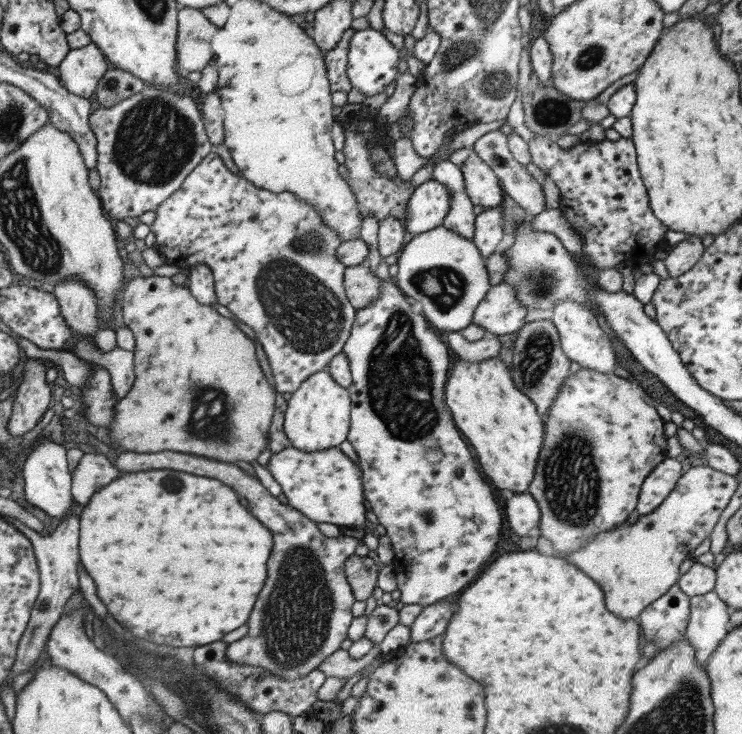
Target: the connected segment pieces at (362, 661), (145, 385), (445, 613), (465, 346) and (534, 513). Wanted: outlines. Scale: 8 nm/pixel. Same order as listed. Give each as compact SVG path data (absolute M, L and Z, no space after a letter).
M373 645L365 656L358 659L351 658L347 651L339 648L333 654L327 655L317 669L323 672L326 678L350 679L365 668L376 654L380 654L379 645Z
M151 275L148 277L135 277L125 283L122 288L121 316L125 327L127 327L135 340L133 353L134 381L125 396L116 401L114 421L108 426L108 436L111 441L120 444L125 451L138 453L154 453L163 450L173 450L186 455L207 456L217 461L233 463L243 460L250 464L255 461L262 448L268 444L268 428L273 416L275 402L275 389L273 385L265 380L263 371L255 358L255 347L253 342L235 326L229 318L217 313L209 304L199 304L185 286L177 286L169 277Z
M445 600L445 604L439 602L423 607L409 627L409 642L421 642L439 636L445 630L447 620L453 614L451 600Z
M460 331L449 332L447 334L447 346L451 348L458 358L465 362L481 362L488 358L497 357L500 347L499 336L488 335L487 337L467 342L463 339Z
M518 492L510 494L509 500L505 502L505 520L517 536L525 536L531 528L537 526L539 522L539 510L529 494Z

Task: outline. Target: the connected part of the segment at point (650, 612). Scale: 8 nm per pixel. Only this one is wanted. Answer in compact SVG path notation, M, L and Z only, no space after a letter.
M673 584L643 609L637 619L642 640L651 640L657 651L680 640L689 621L689 599Z

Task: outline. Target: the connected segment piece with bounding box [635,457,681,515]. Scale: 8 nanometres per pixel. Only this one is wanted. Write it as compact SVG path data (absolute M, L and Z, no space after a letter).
M665 457L645 478L638 492L635 510L638 514L649 514L668 497L681 476L681 467L674 458Z

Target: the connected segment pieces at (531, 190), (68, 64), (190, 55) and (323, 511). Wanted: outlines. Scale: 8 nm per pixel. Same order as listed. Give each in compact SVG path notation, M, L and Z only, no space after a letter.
M497 130L485 132L481 138L473 143L474 153L481 159L491 170L500 182L502 192L509 196L517 206L528 216L534 217L539 212L545 210L544 193L539 185L525 169L523 164L519 164L508 151L506 136Z
M93 42L69 49L56 68L59 72L58 80L67 92L88 100L94 94L97 82L107 71L105 61L103 53Z
M179 7L176 21L175 64L179 74L203 71L211 64L210 40L219 28L194 8Z
M289 446L271 453L266 469L279 484L288 505L309 520L314 523L329 522L337 528L364 528L363 521L367 519L363 507L361 471L358 464L343 455L338 446L315 452L303 452Z

